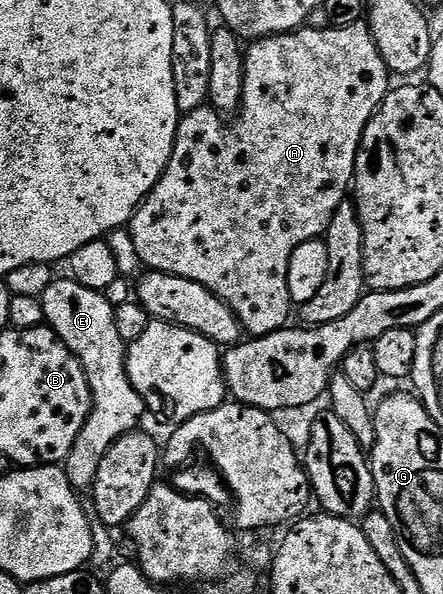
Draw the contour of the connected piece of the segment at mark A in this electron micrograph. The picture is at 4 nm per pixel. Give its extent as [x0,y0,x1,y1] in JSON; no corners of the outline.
[128,22,390,338]

